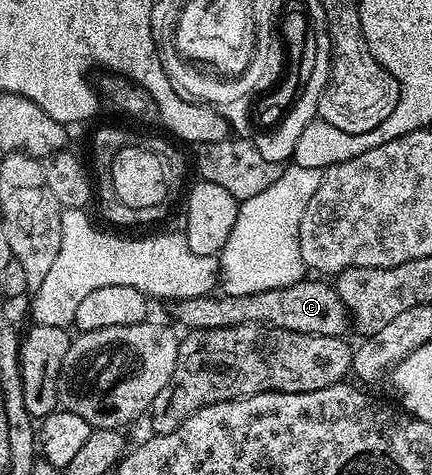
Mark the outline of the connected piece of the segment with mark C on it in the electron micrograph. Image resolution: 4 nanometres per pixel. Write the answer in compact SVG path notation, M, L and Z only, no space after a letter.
M305 277L294 285L266 289L262 293L249 295L213 293L202 297L177 299L171 307L173 317L188 331L222 329L237 327L243 323L254 323L266 327L281 327L294 333L340 337L345 334L343 331L349 330L350 327L348 310L346 305L342 305L342 297L338 297L335 286L316 277Z

